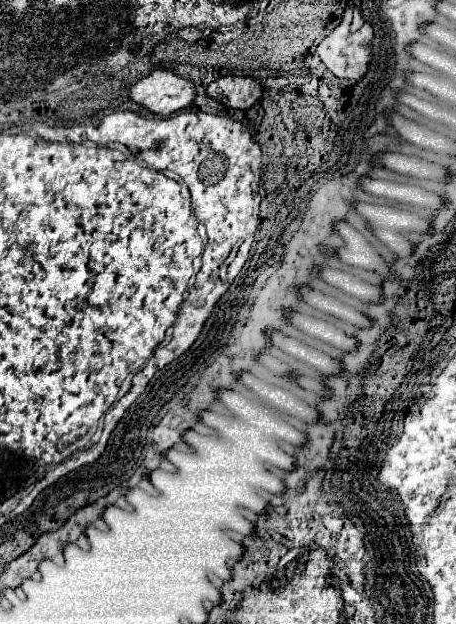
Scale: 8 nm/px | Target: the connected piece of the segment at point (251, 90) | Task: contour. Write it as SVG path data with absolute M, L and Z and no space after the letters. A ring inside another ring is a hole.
M222 76L206 88L206 94L228 108L248 110L262 96L262 86L254 78Z

